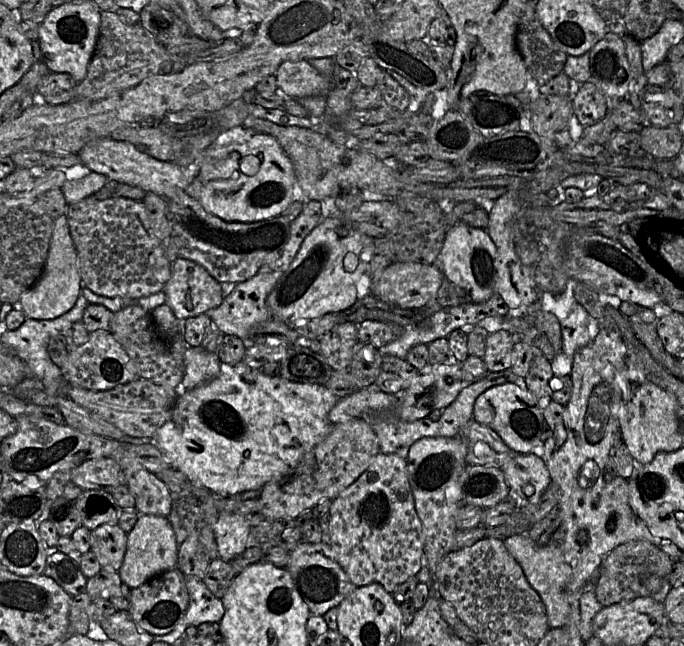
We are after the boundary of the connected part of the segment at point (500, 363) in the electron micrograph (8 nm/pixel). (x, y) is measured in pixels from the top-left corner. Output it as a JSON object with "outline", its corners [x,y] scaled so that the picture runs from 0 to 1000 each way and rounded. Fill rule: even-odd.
{"outline":[[[738,511],[724,512],[711,523],[709,548],[705,553],[713,576],[746,571],[749,542],[754,523]]]}

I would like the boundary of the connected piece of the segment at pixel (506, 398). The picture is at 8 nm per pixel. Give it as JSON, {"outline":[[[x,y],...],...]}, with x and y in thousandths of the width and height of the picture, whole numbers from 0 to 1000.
{"outline":[[[738,593],[718,599],[699,613],[692,650],[722,666],[753,703],[779,703],[784,690],[792,690],[794,625],[773,604]]]}

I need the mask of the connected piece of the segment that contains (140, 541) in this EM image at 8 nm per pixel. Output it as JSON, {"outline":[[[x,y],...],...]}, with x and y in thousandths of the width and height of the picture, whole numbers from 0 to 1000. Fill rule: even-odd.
{"outline":[[[203,797],[194,819],[186,825],[186,851],[173,884],[180,904],[196,912],[241,884],[259,879],[260,850],[254,820],[244,800]]]}

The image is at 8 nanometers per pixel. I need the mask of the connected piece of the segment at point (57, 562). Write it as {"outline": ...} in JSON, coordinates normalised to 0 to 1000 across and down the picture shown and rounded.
{"outline":[[[83,850],[73,851],[64,879],[64,889],[104,924],[126,916],[129,895],[117,879],[117,861],[113,851],[108,859],[94,858]]]}

